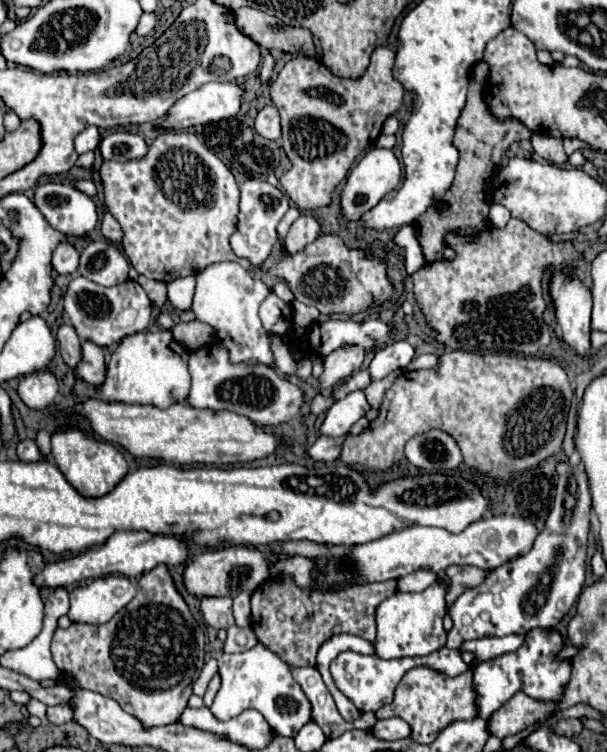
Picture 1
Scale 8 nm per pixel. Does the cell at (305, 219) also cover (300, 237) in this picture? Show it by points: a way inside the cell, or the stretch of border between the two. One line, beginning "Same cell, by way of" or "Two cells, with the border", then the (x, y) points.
Same cell, by way of (302, 221)

